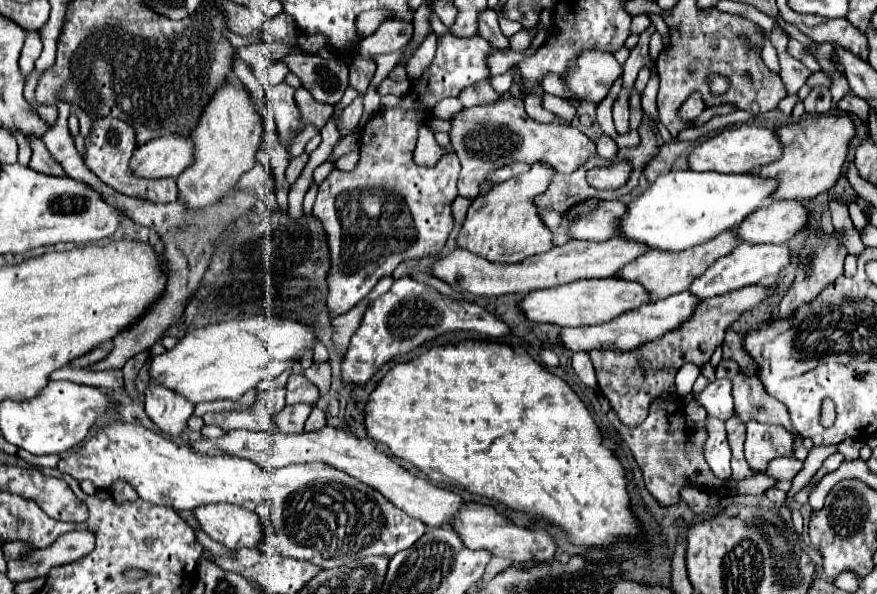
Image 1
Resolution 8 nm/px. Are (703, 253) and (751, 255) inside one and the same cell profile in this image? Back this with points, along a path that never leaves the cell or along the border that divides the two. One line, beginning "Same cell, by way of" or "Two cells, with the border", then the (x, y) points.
Two cells, with the border (689, 291), (690, 284), (700, 274), (703, 274), (708, 266), (714, 264), (719, 257), (727, 256), (727, 253), (737, 248), (739, 243)

